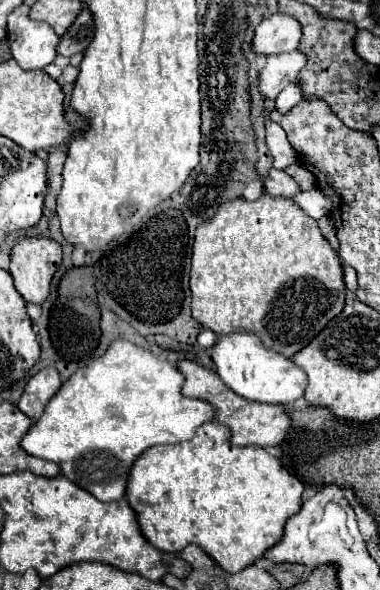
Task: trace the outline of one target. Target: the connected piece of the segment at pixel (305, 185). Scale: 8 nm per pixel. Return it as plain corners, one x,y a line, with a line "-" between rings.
292,164
292,166
288,166
288,168
284,168
284,172
288,174
288,176
292,176
296,182
298,182
298,186
300,186
300,190
312,190
312,188
316,188
316,182
314,182
314,174
312,172
308,172
302,164

